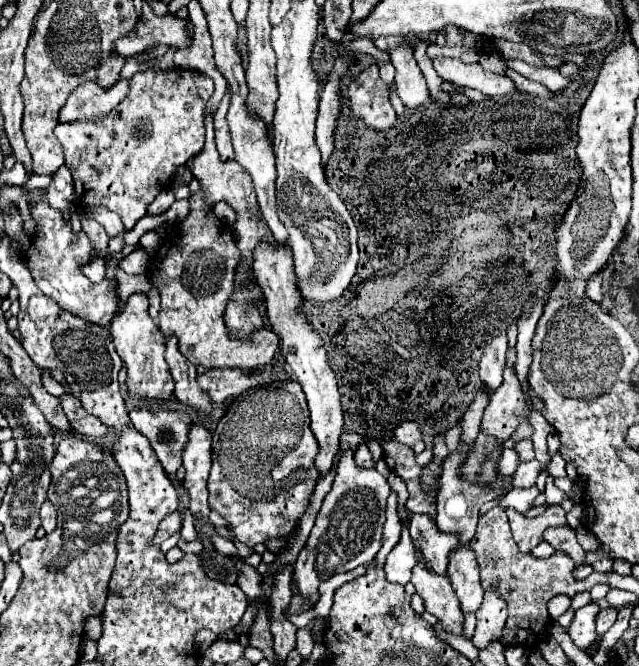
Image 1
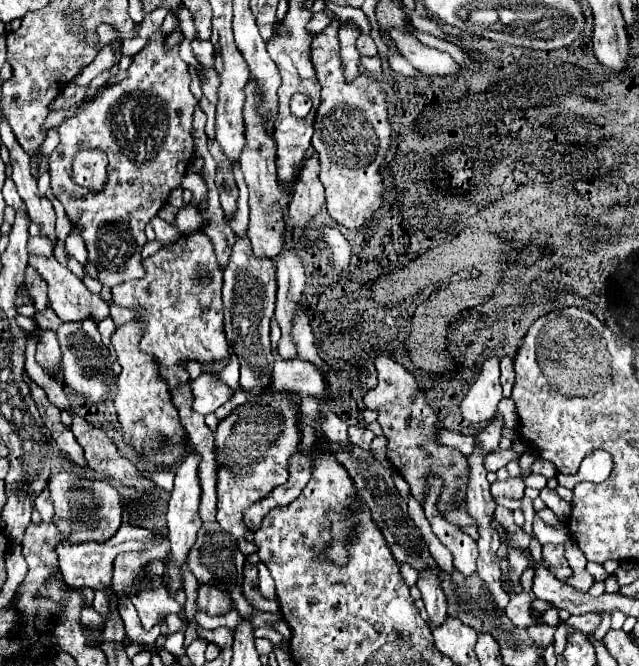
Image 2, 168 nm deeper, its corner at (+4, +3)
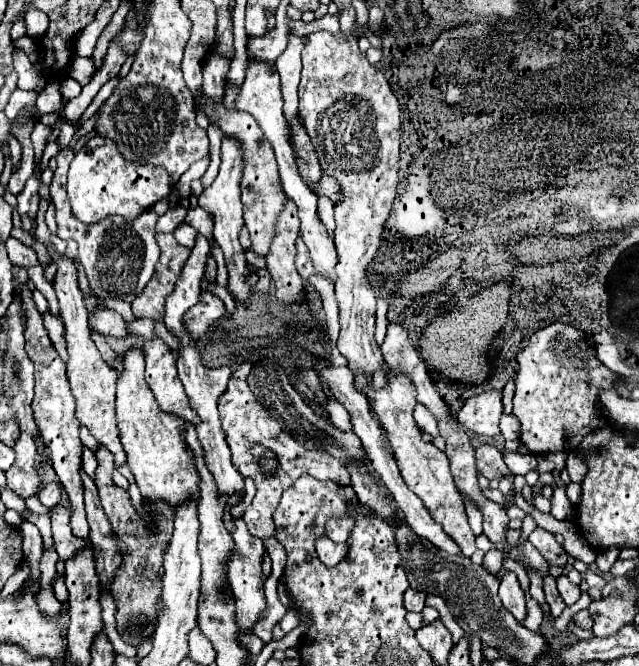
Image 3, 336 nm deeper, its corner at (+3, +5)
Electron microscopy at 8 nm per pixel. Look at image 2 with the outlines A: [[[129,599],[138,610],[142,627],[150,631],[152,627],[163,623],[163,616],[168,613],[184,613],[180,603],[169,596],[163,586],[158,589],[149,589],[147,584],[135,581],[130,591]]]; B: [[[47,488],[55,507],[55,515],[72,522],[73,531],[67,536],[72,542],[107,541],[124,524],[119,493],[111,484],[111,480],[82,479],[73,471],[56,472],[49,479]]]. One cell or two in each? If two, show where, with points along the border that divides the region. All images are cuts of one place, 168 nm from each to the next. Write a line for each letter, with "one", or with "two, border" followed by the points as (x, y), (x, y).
A: one
B: one

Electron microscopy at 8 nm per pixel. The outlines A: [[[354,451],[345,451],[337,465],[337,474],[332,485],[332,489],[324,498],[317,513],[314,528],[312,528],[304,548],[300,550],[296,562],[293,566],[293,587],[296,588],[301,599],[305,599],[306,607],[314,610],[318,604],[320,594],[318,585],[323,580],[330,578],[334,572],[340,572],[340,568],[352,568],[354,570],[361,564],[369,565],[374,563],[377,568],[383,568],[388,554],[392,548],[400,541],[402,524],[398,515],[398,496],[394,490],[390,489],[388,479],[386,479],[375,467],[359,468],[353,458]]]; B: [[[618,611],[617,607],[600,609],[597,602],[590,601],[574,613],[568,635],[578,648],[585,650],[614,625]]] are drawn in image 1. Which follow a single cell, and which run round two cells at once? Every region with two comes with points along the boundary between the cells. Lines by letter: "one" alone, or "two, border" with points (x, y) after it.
A: two, border (390, 489), (385, 500), (381, 547), (373, 558), (374, 562)
B: two, border (601, 609), (596, 614), (594, 622), (594, 631), (597, 638)

